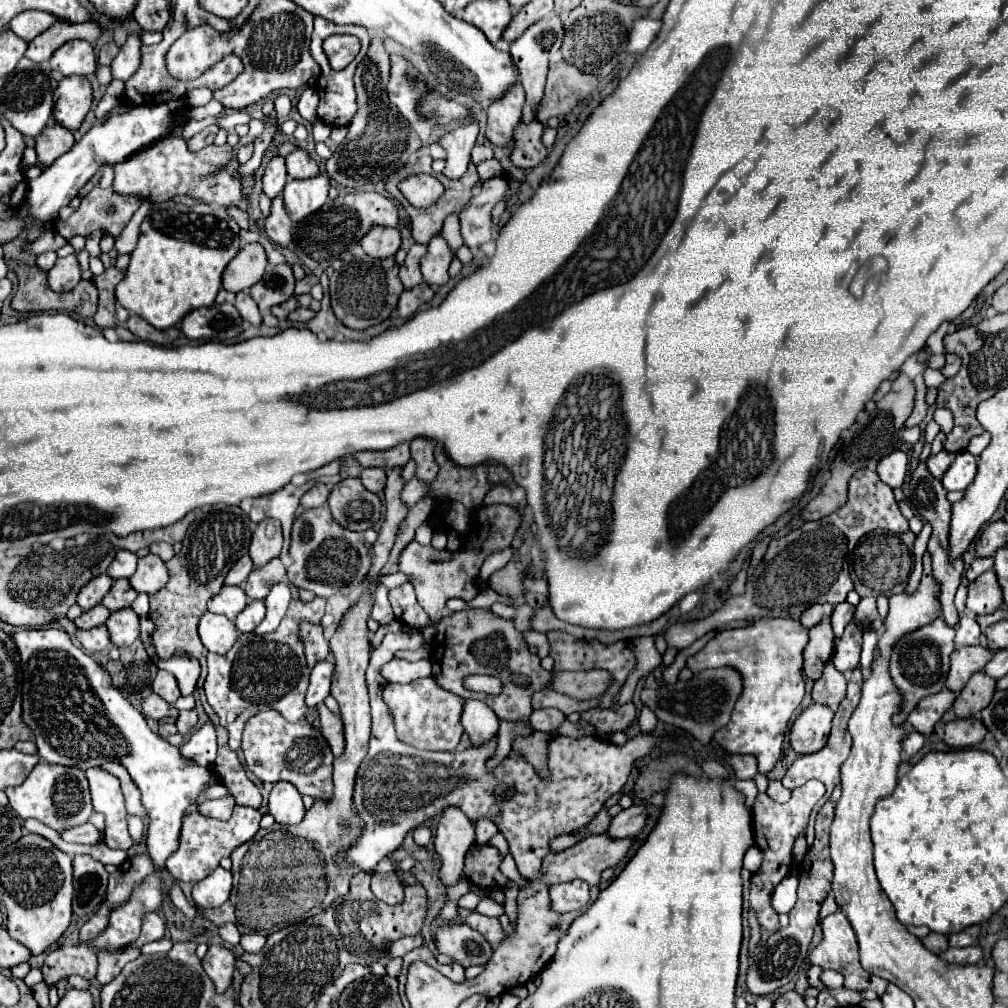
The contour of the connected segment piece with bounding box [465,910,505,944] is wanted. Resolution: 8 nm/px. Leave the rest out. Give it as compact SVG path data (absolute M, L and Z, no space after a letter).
M473 910L473 912L467 916L465 922L467 922L473 930L477 930L479 934L483 934L489 944L499 944L499 942L503 942L503 938L505 938L505 932L503 932L503 928L501 928L501 924L499 924L497 918L487 918L487 916L479 914L477 910Z

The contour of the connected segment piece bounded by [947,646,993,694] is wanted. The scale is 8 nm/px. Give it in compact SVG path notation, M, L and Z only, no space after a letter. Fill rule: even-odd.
M967 646L967 648L957 648L951 654L951 670L947 674L947 688L953 690L955 694L963 690L967 680L985 668L985 664L991 660L993 652L983 648L983 646Z

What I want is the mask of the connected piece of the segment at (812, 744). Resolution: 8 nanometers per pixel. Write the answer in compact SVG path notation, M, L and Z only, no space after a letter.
M825 704L807 706L791 726L791 746L797 754L813 754L827 742L833 710Z

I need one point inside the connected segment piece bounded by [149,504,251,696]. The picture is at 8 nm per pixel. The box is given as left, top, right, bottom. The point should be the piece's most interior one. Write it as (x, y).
(220, 534)

